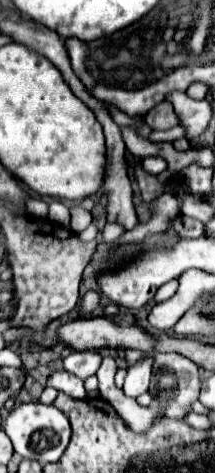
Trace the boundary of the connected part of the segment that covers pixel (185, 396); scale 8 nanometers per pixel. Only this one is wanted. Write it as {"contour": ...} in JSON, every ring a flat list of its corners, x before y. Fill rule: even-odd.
{"contour":[[127,350,127,362,129,366,135,364,137,360,141,360,143,356,153,356,155,358,155,366,153,366,153,376,157,378,157,388,149,388,149,394,153,396,153,400,159,404,159,408,163,410,163,414,167,418,175,418,175,420,185,420,185,416,191,412,191,404,197,400,199,396,199,368,197,364,193,364,189,358,181,356,181,354,159,354,159,352,139,352,139,350]]}

